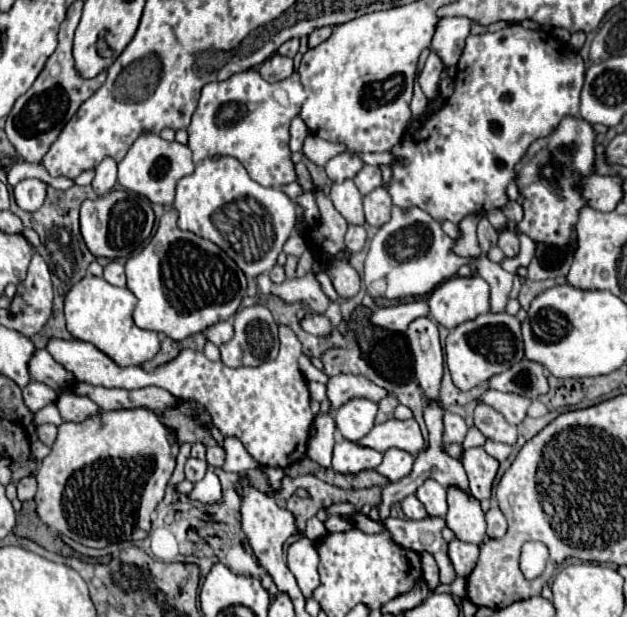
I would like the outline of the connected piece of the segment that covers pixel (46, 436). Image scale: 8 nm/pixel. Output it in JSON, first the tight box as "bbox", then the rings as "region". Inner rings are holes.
{"bbox":[38,425,56,445],"region":[[[40,425],[38,427],[38,439],[44,443],[44,445],[52,445],[56,441],[56,425]]]}

